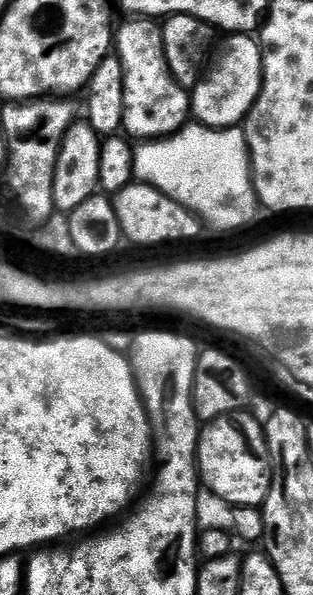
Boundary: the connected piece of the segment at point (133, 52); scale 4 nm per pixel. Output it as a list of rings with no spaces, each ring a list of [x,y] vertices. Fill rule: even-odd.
[[[132,17],[129,23],[119,24],[114,35],[114,51],[122,65],[124,74],[124,126],[133,140],[151,141],[173,135],[185,126],[190,119],[190,95],[170,73],[168,62],[164,56],[164,33],[161,24],[152,17]]]

